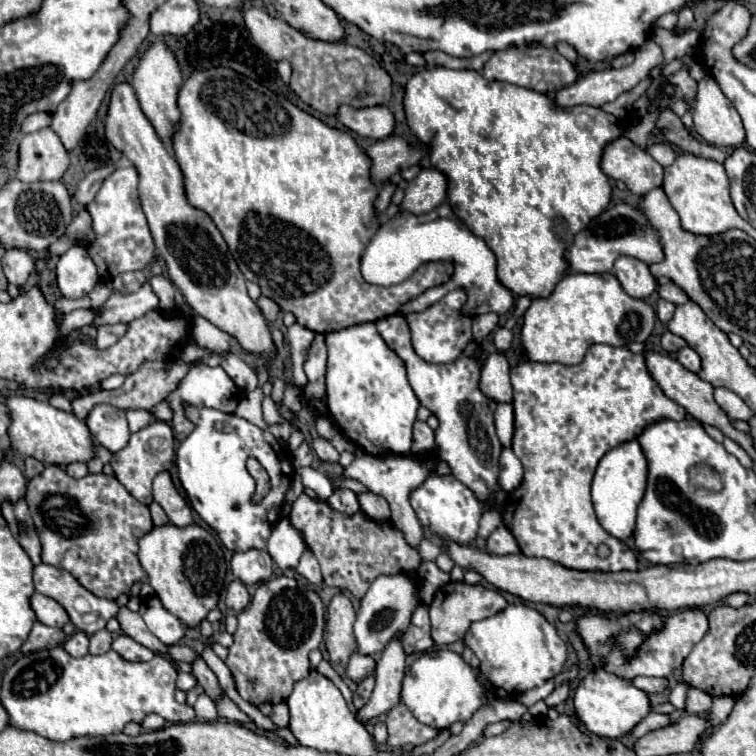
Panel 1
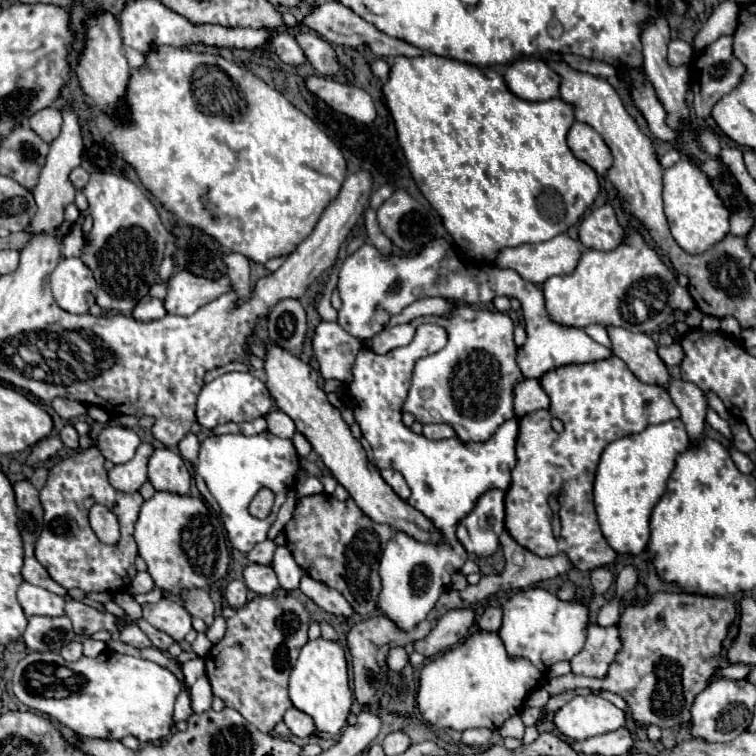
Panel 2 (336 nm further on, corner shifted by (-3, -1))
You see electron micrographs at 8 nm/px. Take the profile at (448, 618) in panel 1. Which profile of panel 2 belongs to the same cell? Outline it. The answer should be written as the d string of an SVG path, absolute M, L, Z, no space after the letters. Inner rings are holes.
M472 609L448 611L444 617L440 617L440 621L436 623L436 627L428 637L414 643L414 649L424 657L434 657L444 649L450 649L452 645L462 641L468 635L472 623L474 623Z

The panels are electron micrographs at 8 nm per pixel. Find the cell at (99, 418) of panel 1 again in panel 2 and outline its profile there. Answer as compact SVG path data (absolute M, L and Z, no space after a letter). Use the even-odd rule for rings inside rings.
M120 425L104 427L100 431L98 443L96 443L100 453L116 465L130 461L136 453L138 445L140 445L140 437L132 429L120 427Z

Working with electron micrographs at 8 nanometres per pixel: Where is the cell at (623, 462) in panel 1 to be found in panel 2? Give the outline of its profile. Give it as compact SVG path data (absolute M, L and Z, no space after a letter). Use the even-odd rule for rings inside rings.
M680 419L648 425L642 433L616 439L602 451L594 479L594 507L606 543L620 555L640 555L650 539L650 513L666 491L676 457L688 447Z

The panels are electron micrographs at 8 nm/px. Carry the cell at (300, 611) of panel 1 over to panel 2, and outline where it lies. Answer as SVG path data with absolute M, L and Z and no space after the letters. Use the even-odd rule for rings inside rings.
M280 593L270 597L254 597L244 607L240 607L234 617L226 619L226 623L228 629L224 639L210 649L206 659L206 675L208 679L212 677L210 679L212 695L220 697L226 703L226 707L236 709L246 721L256 725L262 733L272 733L276 723L282 721L284 711L292 707L292 701L288 697L288 677L296 665L300 649L308 641L306 631L308 631L310 615L302 607L302 603L296 601L292 595Z

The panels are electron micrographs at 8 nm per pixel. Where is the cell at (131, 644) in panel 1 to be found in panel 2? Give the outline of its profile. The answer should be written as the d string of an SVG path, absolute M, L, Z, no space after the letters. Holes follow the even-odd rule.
M126 625L122 631L120 631L120 641L126 643L126 645L132 645L132 647L138 647L138 649L144 649L144 647L150 647L150 639L142 633L140 627L136 625Z

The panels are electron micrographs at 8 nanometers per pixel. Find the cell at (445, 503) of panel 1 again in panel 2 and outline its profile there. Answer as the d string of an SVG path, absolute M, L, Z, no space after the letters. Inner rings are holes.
M492 489L480 497L476 509L458 525L458 539L474 557L490 557L498 551L498 537L504 531L504 491Z

